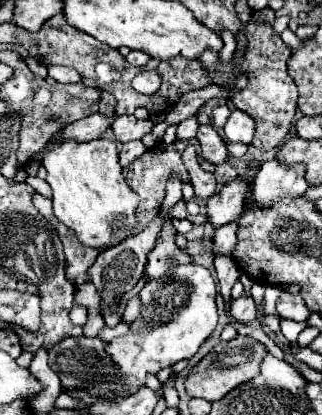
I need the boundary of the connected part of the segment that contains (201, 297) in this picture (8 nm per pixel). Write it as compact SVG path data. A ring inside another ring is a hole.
M201 265L175 267L171 279L147 283L139 291L139 297L143 301L143 315L131 325L129 335L117 337L107 345L107 353L121 367L119 375L125 375L123 391L127 393L141 389L147 373L157 373L163 367L193 357L217 325L217 285L211 271Z

